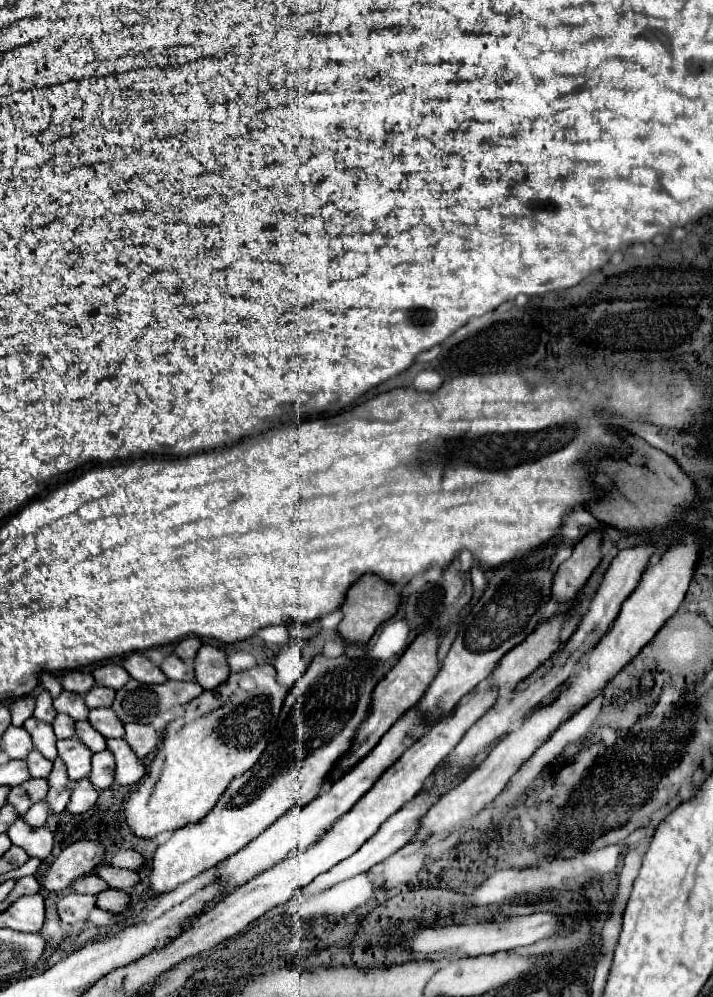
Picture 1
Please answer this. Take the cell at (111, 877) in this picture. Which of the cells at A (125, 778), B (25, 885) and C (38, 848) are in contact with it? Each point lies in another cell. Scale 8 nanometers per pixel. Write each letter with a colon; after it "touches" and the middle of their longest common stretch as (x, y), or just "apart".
A: apart
B: apart
C: apart

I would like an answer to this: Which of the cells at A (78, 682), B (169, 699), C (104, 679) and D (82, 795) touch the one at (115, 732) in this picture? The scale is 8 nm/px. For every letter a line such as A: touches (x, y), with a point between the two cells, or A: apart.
A: apart
B: touches (116, 716)
C: apart
D: apart

